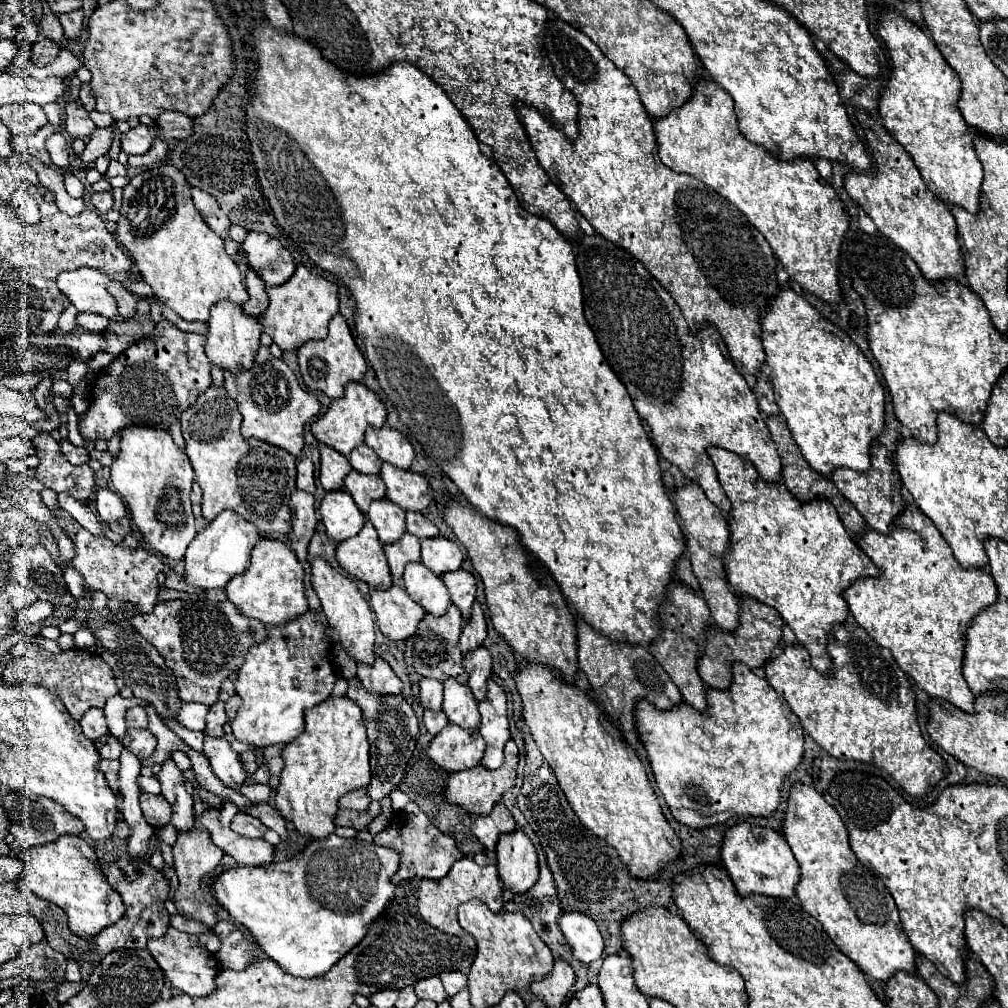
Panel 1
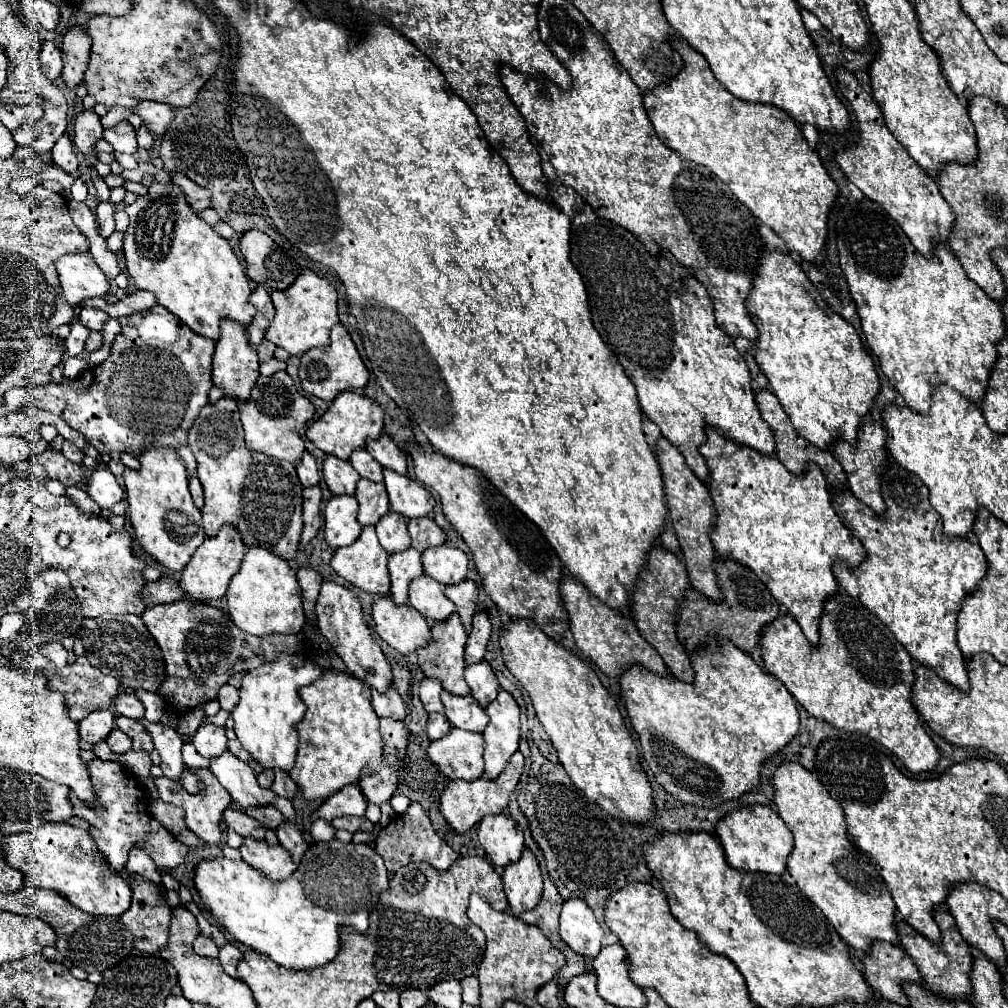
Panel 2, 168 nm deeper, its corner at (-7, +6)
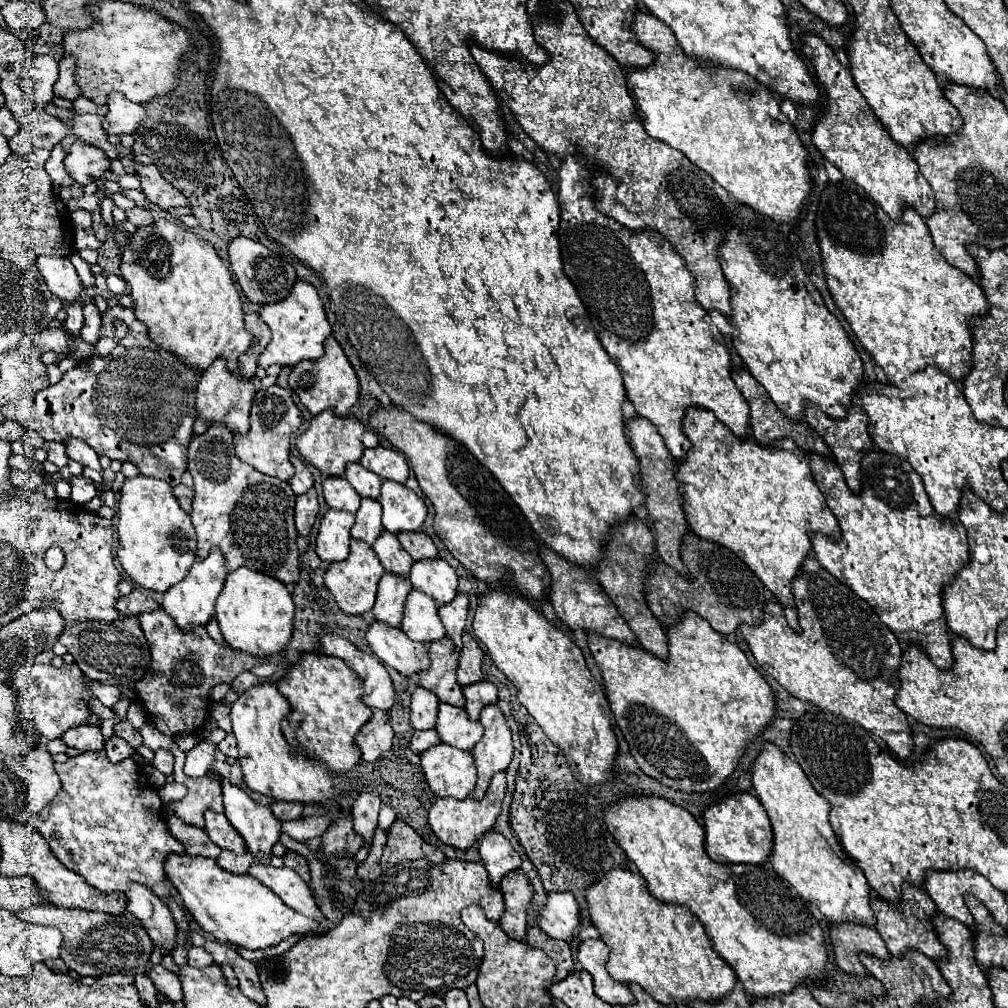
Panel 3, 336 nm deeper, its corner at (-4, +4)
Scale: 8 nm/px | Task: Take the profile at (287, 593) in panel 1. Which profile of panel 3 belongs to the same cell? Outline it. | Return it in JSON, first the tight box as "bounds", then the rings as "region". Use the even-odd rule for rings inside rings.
{"bounds":[215,567,293,657],"region":[[[239,567],[227,575],[215,605],[215,617],[225,641],[235,649],[259,657],[271,657],[285,649],[293,631],[293,611],[293,597],[285,583],[251,567]]]}

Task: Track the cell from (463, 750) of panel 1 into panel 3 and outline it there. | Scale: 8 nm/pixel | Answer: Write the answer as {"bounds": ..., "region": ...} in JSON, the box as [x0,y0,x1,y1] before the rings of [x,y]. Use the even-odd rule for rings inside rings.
{"bounds":[421,743,477,799],"region":[[[439,743],[421,755],[421,767],[437,797],[465,799],[475,789],[477,767],[471,751]]]}

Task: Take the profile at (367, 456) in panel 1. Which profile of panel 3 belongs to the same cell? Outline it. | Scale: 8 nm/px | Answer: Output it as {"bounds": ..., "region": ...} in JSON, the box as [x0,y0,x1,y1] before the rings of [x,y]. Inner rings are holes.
{"bounds":[345,463,381,497],"region":[[[349,463],[347,471],[345,471],[345,479],[355,487],[355,491],[361,497],[379,497],[379,487],[381,487],[381,479],[373,473],[363,469],[361,463]]]}

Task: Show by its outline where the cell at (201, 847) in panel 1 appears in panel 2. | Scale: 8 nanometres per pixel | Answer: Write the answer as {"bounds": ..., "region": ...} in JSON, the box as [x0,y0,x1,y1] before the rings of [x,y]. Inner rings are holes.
{"bounds":[154,769,230,845],"region":[[[190,769],[192,773],[198,775],[198,779],[204,783],[204,791],[196,793],[196,795],[190,795],[188,791],[184,791],[180,787],[180,783],[172,781],[172,779],[166,779],[166,777],[160,777],[160,779],[154,779],[156,783],[156,789],[160,791],[160,799],[166,801],[166,803],[172,803],[172,805],[178,805],[184,809],[186,817],[186,827],[190,831],[194,831],[200,839],[204,839],[206,845],[216,845],[220,843],[222,839],[222,831],[220,831],[220,821],[222,821],[222,811],[230,805],[230,797],[228,797],[228,791],[220,785],[220,781],[216,781],[216,777],[212,775],[210,769]]]}

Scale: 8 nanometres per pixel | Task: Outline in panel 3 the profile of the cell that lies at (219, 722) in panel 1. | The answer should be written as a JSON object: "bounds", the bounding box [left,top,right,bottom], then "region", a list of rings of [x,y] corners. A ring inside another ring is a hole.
{"bounds":[185,741,217,777],"region":[[[199,741],[189,753],[187,753],[187,761],[185,761],[185,775],[189,777],[203,777],[207,775],[209,767],[213,765],[215,761],[215,751],[217,751],[217,745],[213,741]]]}

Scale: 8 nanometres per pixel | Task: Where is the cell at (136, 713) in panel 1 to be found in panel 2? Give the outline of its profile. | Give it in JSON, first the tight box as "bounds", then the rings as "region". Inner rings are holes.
{"bounds":[114,693,144,719],"region":[[[120,693],[114,701],[114,709],[118,715],[124,715],[124,717],[132,717],[132,719],[144,717],[144,705],[140,703],[140,699],[136,695]]]}

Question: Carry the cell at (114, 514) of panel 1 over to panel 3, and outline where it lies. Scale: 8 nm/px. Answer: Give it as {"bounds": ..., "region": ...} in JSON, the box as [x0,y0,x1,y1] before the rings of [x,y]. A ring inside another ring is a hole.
{"bounds":[71,477,99,505],"region":[[[73,477],[71,479],[71,499],[79,505],[89,503],[95,495],[99,495],[99,487],[95,485],[95,481],[91,481],[89,477]]]}

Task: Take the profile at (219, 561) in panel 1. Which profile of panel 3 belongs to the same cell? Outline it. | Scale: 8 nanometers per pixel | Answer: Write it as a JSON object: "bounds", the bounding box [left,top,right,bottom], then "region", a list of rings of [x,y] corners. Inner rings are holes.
{"bounds":[161,547,227,629],"region":[[[213,547],[205,559],[195,561],[191,565],[189,573],[179,583],[175,583],[173,587],[169,587],[169,591],[165,591],[165,597],[161,603],[163,611],[171,615],[181,629],[187,629],[189,625],[207,625],[207,621],[215,613],[215,601],[223,589],[225,577],[227,577],[225,555],[221,555],[219,547]]]}

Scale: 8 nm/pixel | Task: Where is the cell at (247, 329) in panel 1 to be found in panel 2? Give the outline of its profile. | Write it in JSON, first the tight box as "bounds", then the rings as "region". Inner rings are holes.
{"bounds":[212,319,260,401],"region":[[[224,319],[220,323],[220,339],[216,343],[216,353],[212,361],[212,381],[216,387],[220,387],[228,397],[236,401],[248,401],[252,385],[256,385],[260,373],[258,373],[258,357],[256,351],[250,347],[246,331],[242,325]]]}

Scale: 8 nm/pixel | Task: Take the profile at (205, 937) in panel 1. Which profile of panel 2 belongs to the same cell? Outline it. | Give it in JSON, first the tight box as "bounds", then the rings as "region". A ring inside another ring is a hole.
{"bounds":[194,935,218,957],"region":[[[198,935],[196,941],[194,941],[194,953],[198,955],[206,955],[206,957],[218,957],[218,947],[214,945],[214,941],[210,937],[204,937],[204,935]]]}

